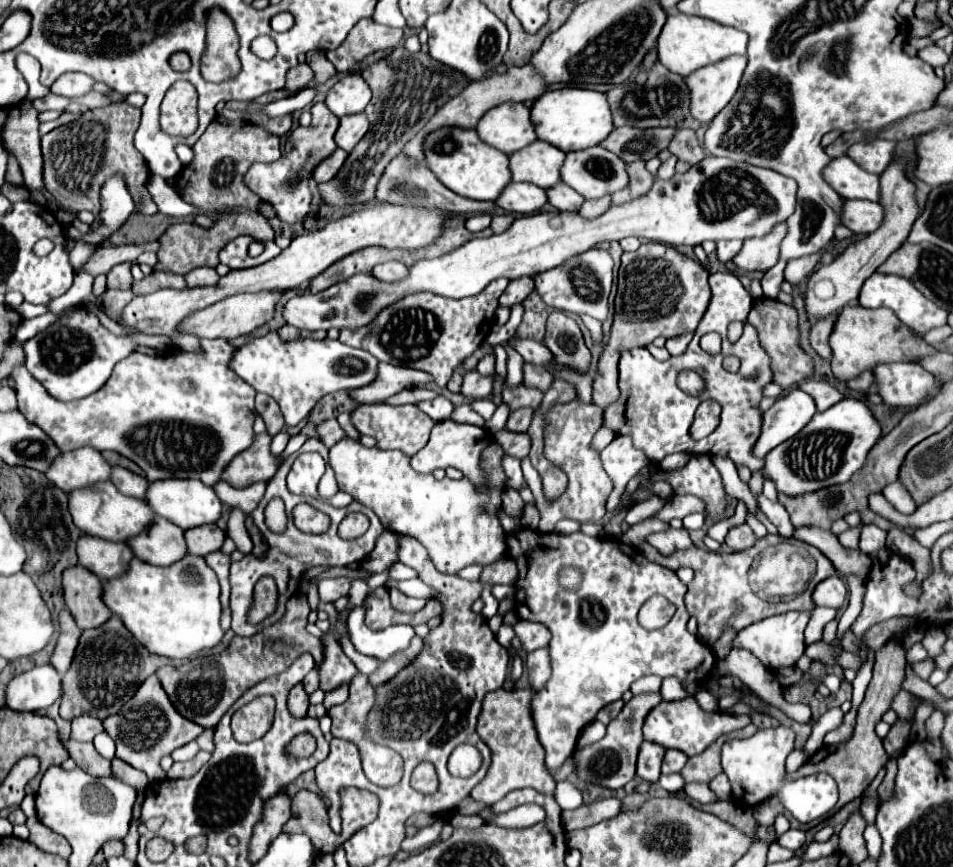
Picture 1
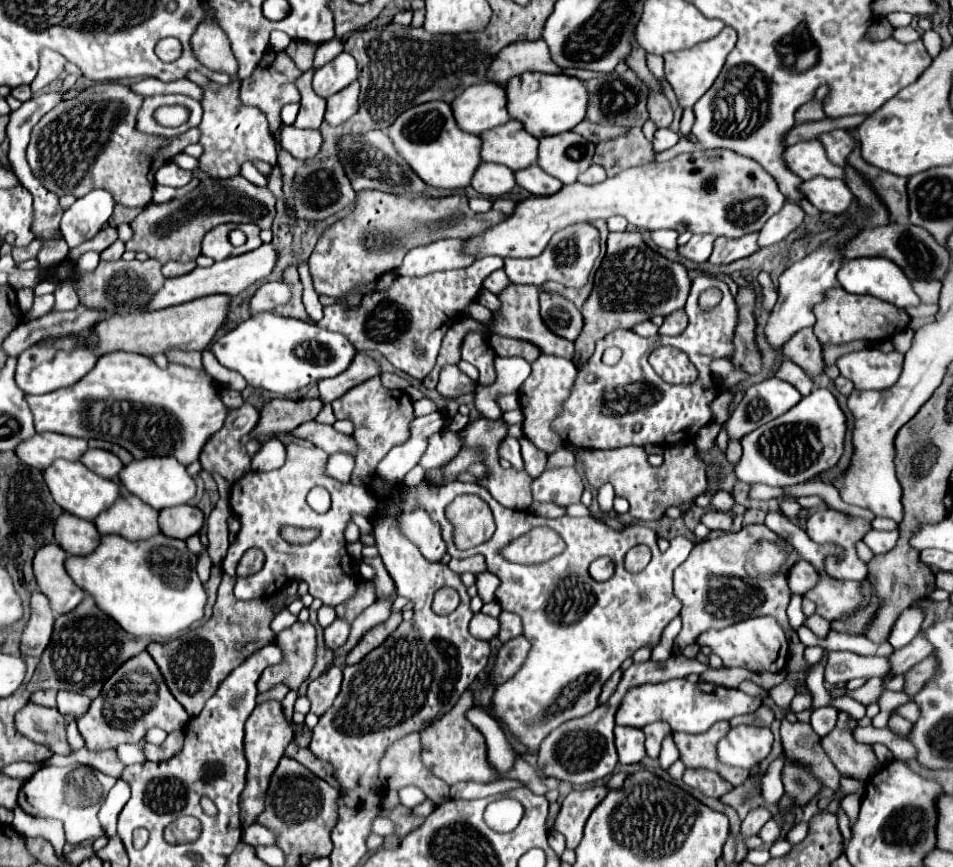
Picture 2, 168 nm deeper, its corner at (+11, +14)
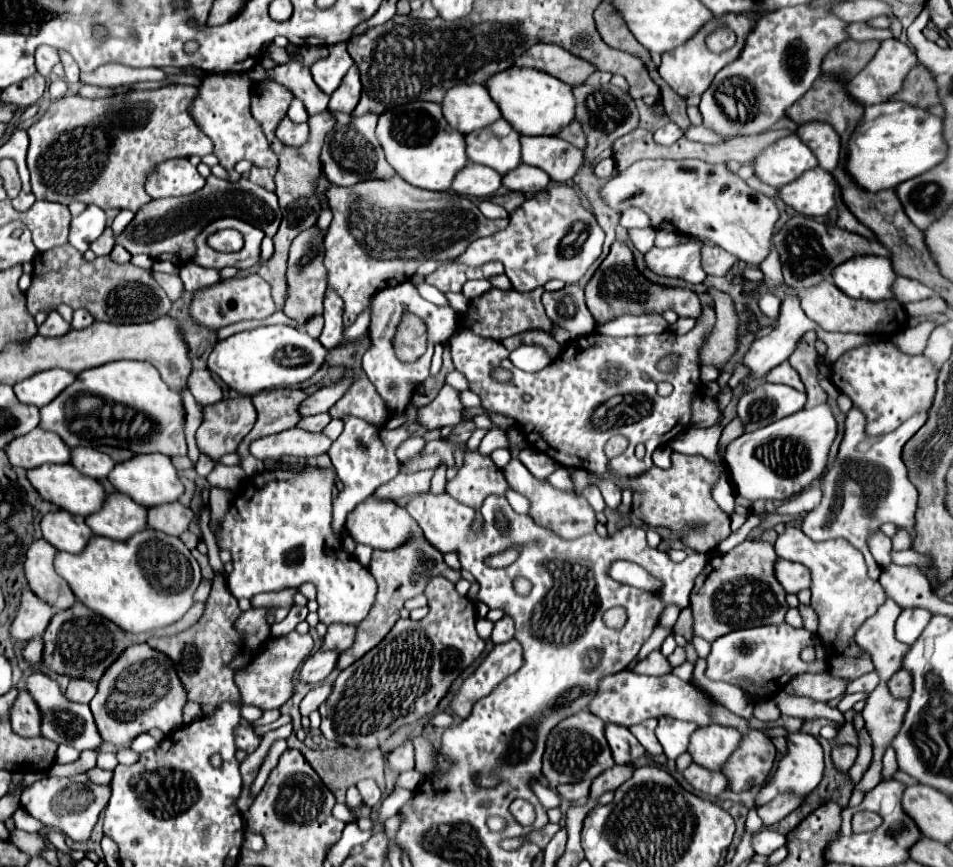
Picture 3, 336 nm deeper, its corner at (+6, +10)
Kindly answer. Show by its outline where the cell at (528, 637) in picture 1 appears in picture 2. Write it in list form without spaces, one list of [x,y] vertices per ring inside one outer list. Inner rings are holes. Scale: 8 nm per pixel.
[[[502,611],[500,617],[498,617],[498,621],[500,621],[498,639],[500,639],[502,643],[506,643],[506,641],[510,641],[510,639],[514,639],[514,637],[518,637],[518,635],[522,635],[522,619],[520,619],[516,613]]]

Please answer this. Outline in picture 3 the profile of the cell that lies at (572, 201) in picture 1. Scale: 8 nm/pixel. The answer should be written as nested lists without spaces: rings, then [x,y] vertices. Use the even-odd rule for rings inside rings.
[[[525,163],[517,165],[517,169],[503,175],[503,187],[511,191],[525,191],[525,193],[539,193],[541,189],[549,187],[549,175],[537,167],[529,167]]]

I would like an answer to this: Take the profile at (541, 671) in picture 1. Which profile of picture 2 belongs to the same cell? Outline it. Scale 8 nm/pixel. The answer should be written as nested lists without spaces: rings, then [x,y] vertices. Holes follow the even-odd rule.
[[[524,635],[504,643],[502,649],[498,651],[496,665],[492,669],[492,679],[496,683],[508,681],[520,669],[522,661],[528,657],[528,651],[530,651],[530,641]]]

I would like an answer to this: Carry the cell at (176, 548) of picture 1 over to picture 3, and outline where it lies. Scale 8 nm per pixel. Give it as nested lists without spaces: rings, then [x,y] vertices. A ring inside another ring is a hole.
[[[115,491],[109,493],[103,501],[103,507],[85,517],[85,521],[95,535],[125,541],[133,533],[147,529],[147,509],[137,505],[131,497]]]

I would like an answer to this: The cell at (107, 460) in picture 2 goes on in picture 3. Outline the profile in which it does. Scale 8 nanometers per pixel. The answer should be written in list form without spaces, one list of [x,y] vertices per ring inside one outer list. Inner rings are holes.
[[[73,447],[69,463],[77,471],[81,471],[81,473],[93,477],[93,479],[107,477],[109,471],[115,465],[115,461],[109,455],[105,455],[105,453],[97,451],[97,449],[91,449],[91,447]]]

